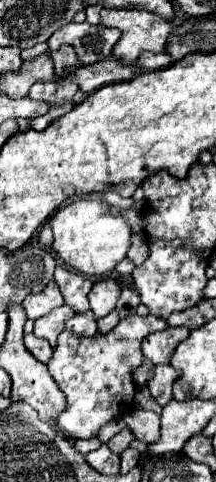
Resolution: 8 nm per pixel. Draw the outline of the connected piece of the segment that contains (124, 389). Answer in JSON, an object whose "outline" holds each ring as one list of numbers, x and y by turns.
{"outline":[[129,315,109,333,95,333,93,337,79,337,73,335,73,331,63,331,47,365,59,389,67,395,67,411,59,415,57,429,73,439,91,439,97,435,99,427,121,417,127,411,127,403,131,405,135,399,133,371,143,363,141,341,163,329,167,329,165,319,151,315,149,327,149,317]]}

